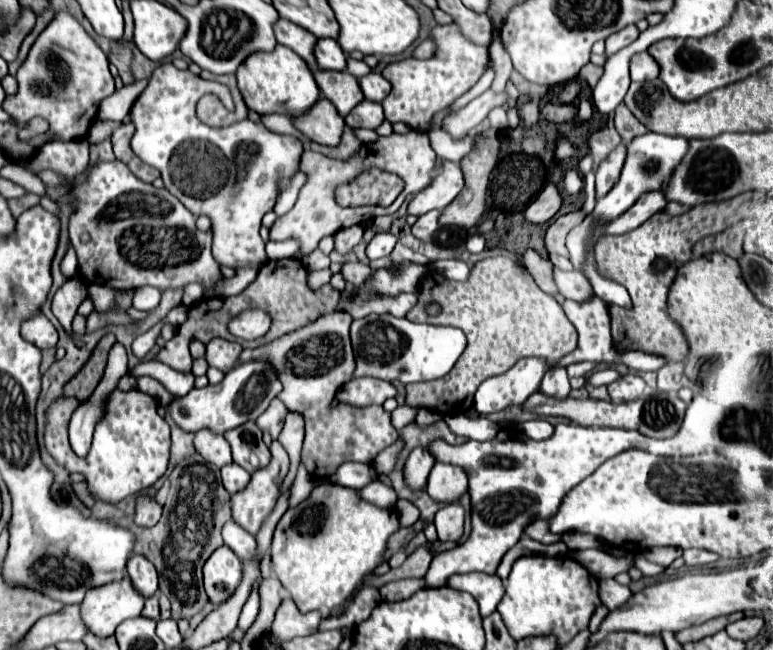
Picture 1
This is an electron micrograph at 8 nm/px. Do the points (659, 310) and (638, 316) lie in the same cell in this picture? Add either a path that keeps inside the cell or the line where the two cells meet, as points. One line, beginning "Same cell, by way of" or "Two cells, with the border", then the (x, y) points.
Same cell, by way of (648, 312)

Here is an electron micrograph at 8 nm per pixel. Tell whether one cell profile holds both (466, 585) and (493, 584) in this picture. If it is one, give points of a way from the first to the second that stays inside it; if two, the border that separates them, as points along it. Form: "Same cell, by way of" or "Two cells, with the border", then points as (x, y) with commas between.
Same cell, by way of (479, 587)

